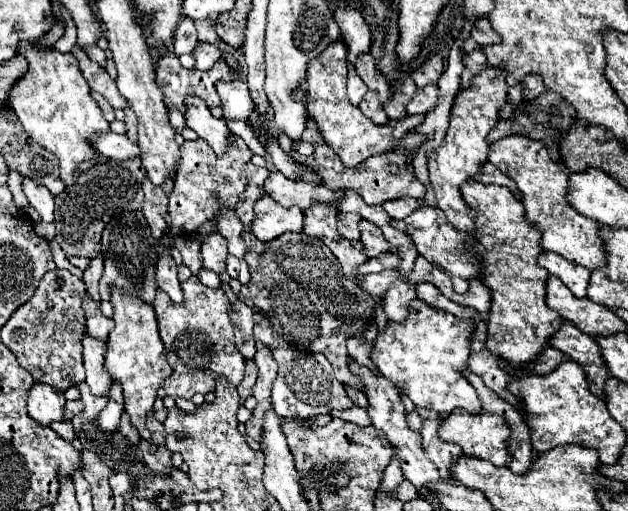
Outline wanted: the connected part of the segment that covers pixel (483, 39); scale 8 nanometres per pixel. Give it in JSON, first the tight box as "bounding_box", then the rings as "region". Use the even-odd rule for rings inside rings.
{"bounding_box":[464,18,500,54],"region":[[[484,18],[484,20],[478,20],[474,32],[470,34],[470,38],[466,38],[464,52],[468,54],[474,50],[474,46],[490,46],[490,44],[498,44],[498,42],[500,42],[500,36],[490,26],[490,20]]]}

